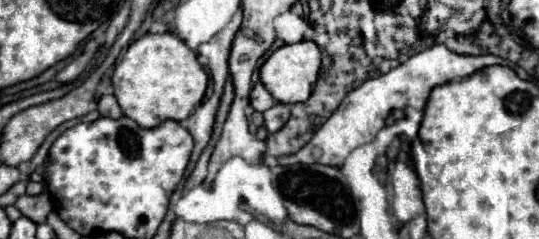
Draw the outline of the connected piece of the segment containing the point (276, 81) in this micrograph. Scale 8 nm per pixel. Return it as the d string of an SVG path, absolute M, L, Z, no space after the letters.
M296 42L296 44L284 44L282 48L274 50L270 58L260 68L260 80L266 86L266 90L284 104L296 104L306 102L320 70L320 48L314 42Z

